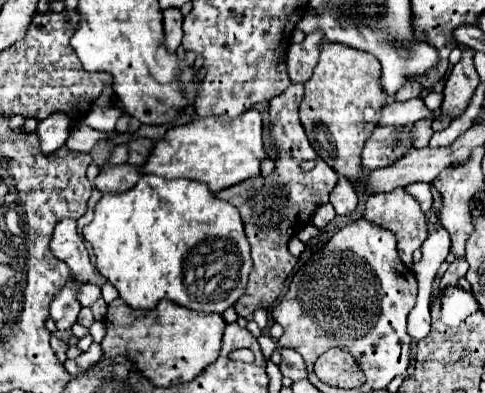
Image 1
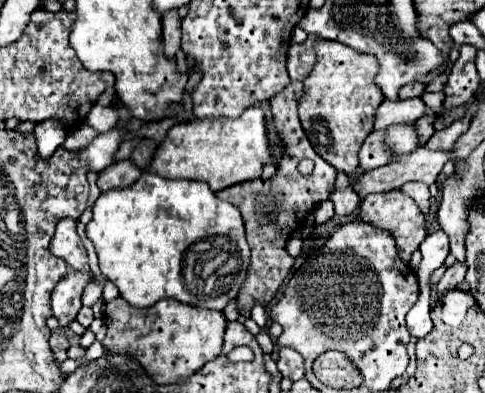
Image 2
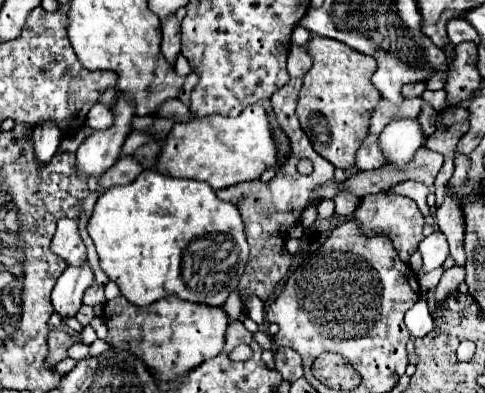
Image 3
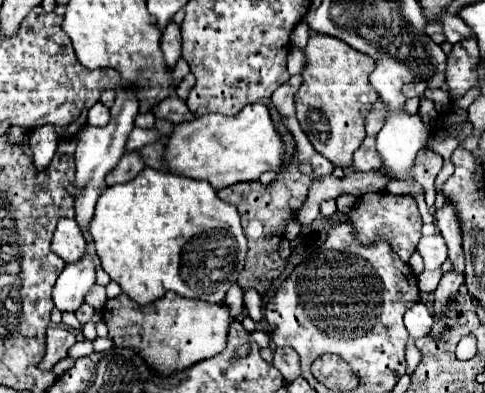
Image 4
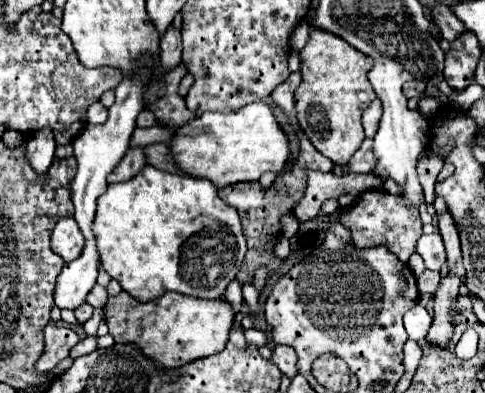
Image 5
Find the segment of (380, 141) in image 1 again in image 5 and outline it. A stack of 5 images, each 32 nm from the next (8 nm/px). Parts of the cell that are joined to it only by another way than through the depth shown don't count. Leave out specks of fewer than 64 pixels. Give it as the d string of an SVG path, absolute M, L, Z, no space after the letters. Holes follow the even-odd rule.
M366 138L362 146L356 150L356 154L352 156L352 160L348 162L348 172L366 174L372 172L372 164L376 164L376 158L372 156L372 140Z

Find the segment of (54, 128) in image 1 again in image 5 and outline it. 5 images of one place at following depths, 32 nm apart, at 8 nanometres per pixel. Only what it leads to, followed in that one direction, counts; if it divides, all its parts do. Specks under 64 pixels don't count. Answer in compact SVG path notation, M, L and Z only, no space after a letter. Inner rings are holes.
M44 130L44 132L36 132L36 136L32 136L26 144L26 160L30 162L30 166L34 168L34 172L38 176L46 176L48 168L52 166L54 160L54 136L52 132Z

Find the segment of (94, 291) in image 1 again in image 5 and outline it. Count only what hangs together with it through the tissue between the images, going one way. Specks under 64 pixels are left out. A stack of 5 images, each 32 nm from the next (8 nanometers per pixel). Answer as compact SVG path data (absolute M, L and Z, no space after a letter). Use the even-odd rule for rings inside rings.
M98 284L92 288L92 292L86 298L86 302L92 304L94 308L104 308L106 306L106 300L108 300L108 292L106 292L106 288L102 288Z

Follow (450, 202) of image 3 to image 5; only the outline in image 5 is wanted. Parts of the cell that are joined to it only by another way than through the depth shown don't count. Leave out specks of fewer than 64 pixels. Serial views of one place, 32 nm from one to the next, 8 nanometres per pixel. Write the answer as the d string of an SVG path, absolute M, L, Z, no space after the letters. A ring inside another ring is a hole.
M442 214L438 216L438 228L440 234L444 238L444 246L446 246L446 258L448 258L448 270L450 276L458 276L462 282L466 280L466 270L462 266L462 252L460 252L460 240L458 240L458 232L456 226L452 226L452 218L450 214Z

